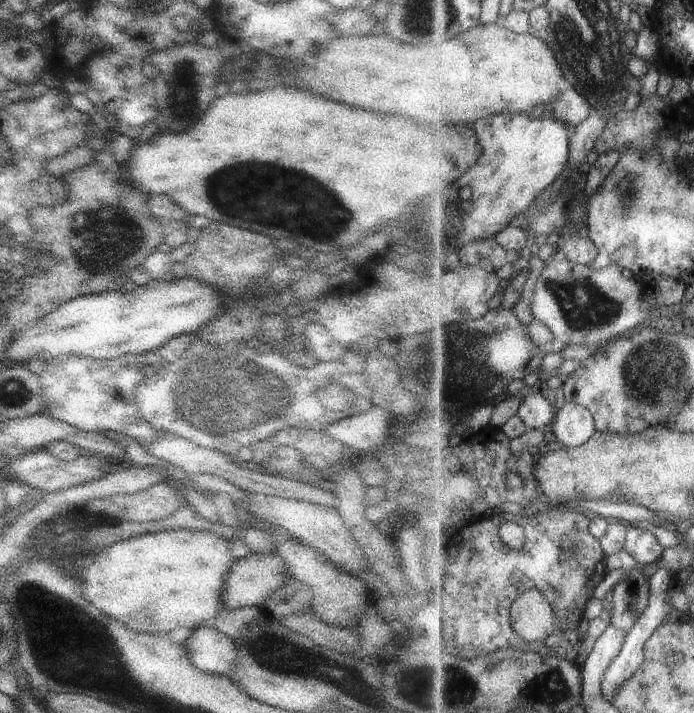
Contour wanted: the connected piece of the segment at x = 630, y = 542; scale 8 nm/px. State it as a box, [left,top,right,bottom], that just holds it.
[625,525,665,564]

